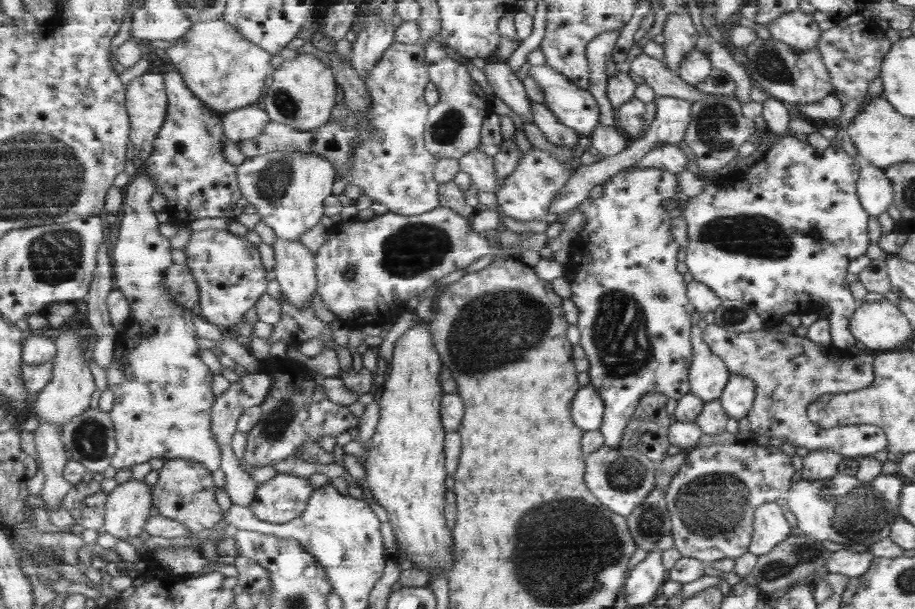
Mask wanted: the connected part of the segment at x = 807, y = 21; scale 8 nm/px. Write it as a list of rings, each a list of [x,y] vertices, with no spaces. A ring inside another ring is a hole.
[[[801,9],[782,14],[767,24],[771,36],[796,50],[817,48],[822,31],[810,13]]]

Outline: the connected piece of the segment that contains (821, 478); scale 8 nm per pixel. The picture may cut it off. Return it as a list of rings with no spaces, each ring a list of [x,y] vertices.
[[[810,450],[803,458],[802,476],[808,482],[828,482],[836,477],[843,456],[831,450]]]

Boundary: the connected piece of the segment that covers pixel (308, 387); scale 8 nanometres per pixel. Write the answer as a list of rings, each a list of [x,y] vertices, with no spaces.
[[[277,360],[266,366],[274,379],[273,392],[263,405],[264,416],[248,433],[248,444],[244,459],[254,468],[276,466],[282,460],[295,456],[296,452],[310,441],[320,442],[326,436],[340,436],[350,428],[359,427],[361,418],[350,411],[348,405],[326,395],[324,386],[308,376],[307,369],[292,360]]]

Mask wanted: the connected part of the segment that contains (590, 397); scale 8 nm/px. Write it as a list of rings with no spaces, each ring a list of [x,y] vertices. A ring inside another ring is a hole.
[[[592,384],[583,387],[583,390],[576,396],[573,408],[576,422],[585,431],[601,430],[607,415],[607,405]]]

